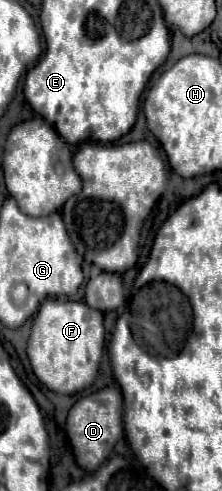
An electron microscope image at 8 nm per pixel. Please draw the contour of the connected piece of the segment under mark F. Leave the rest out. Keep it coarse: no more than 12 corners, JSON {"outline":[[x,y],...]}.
{"outline":[[47,299],[27,357],[37,379],[73,395],[93,383],[103,313]]}

